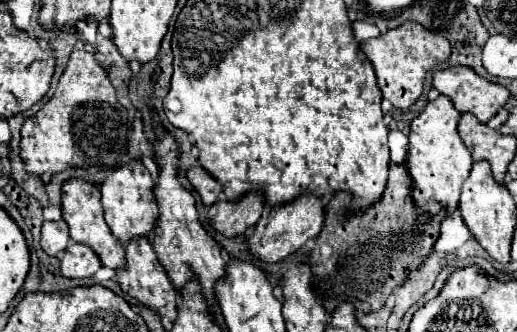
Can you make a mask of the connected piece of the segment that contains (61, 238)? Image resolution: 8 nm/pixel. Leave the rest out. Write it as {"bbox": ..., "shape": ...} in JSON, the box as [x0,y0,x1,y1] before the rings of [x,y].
{"bbox":[41,221,69,255],"shape":[[[45,221],[41,229],[41,247],[49,255],[59,255],[69,243],[69,227],[61,221]]]}

